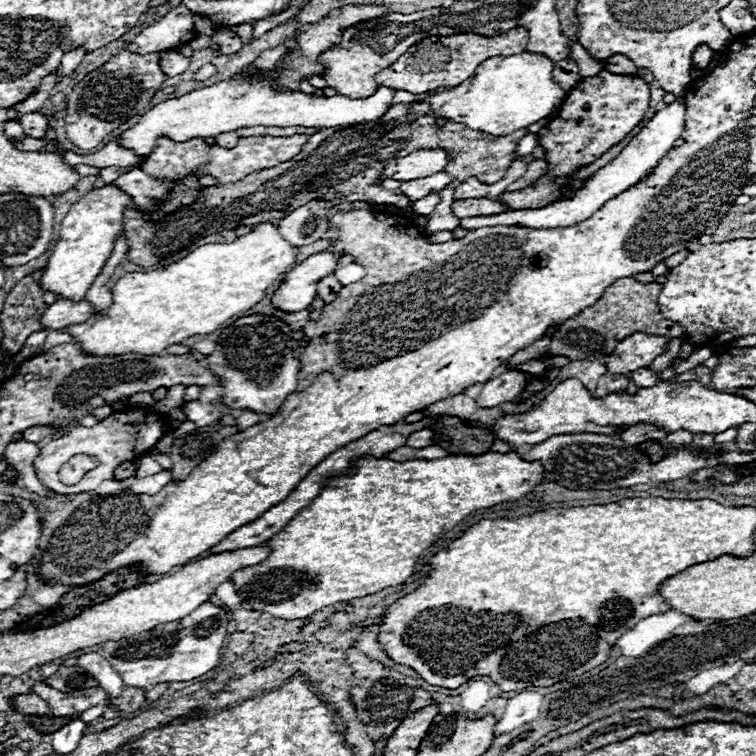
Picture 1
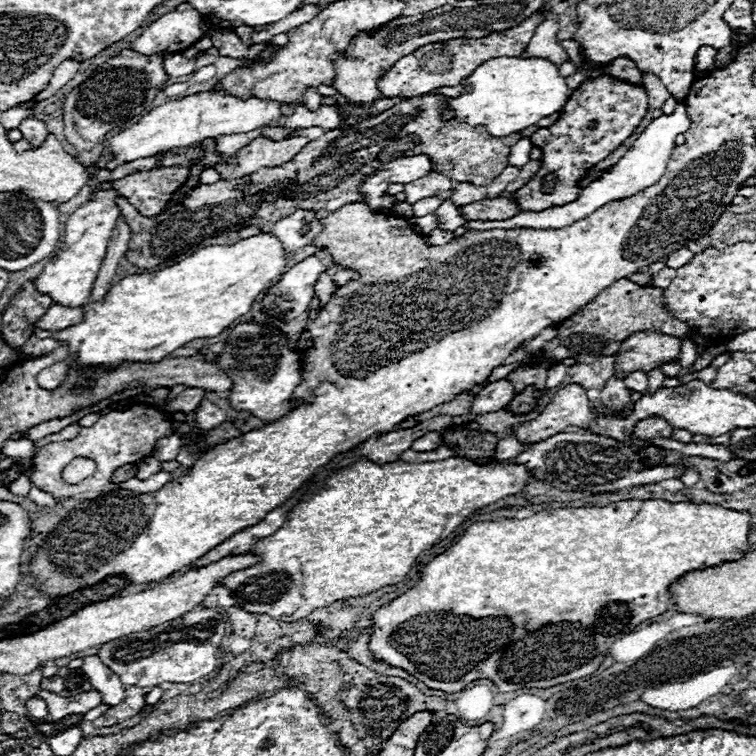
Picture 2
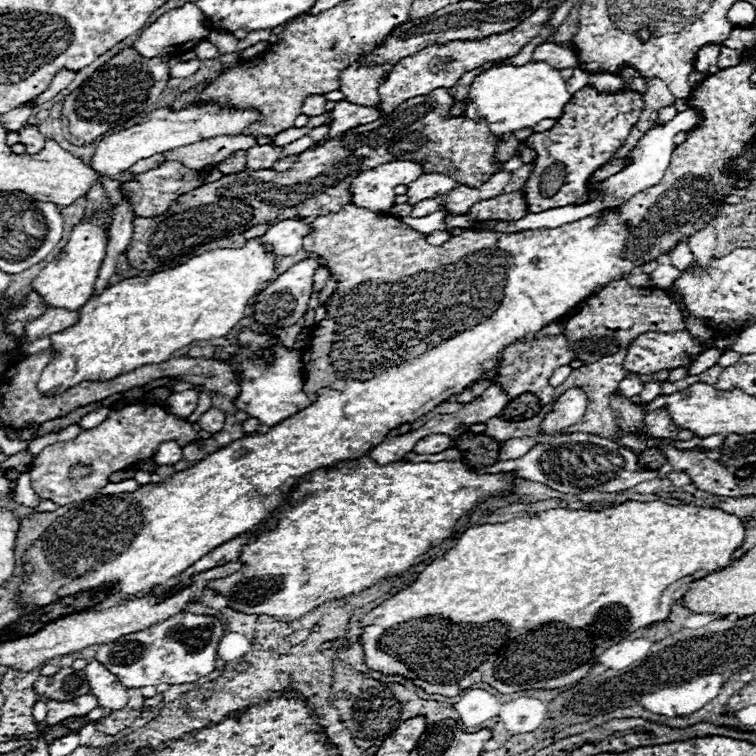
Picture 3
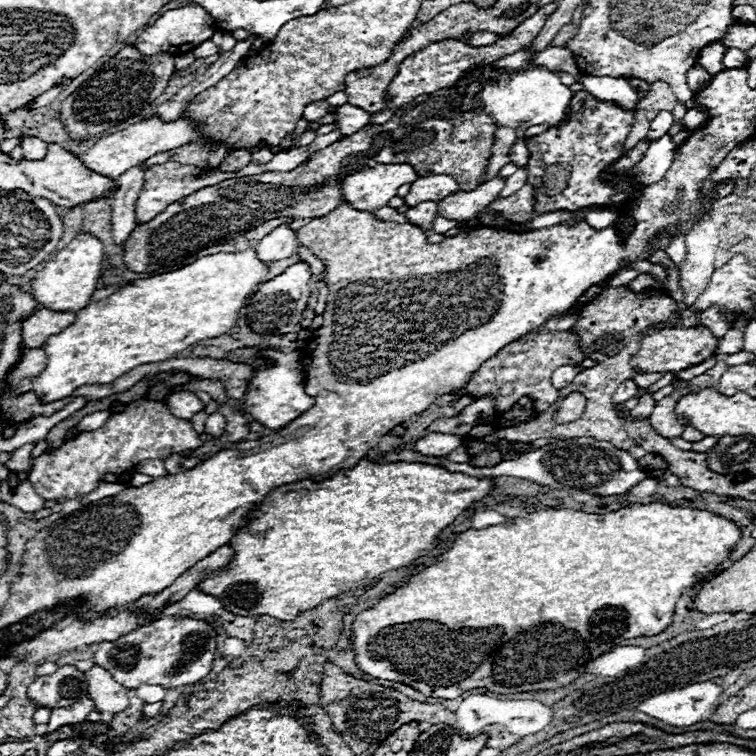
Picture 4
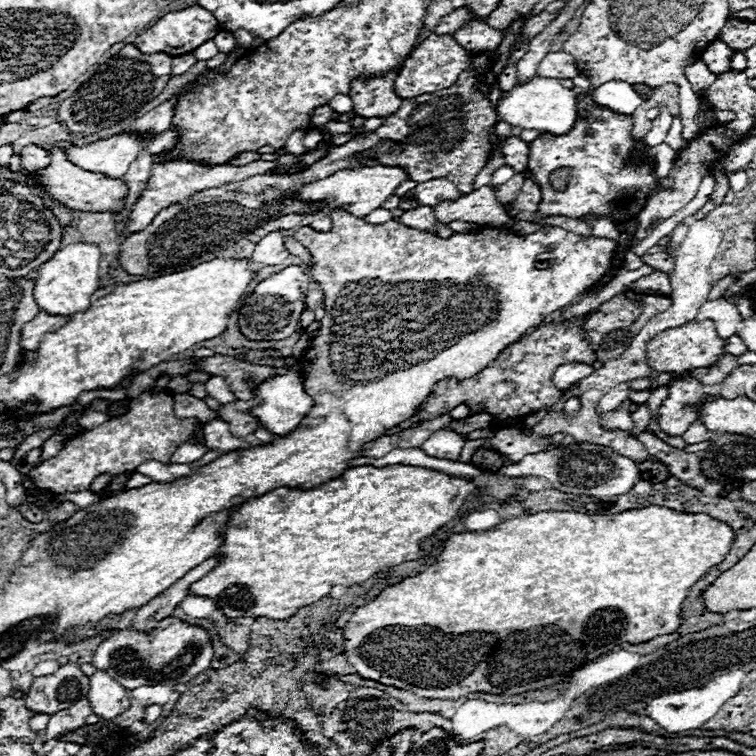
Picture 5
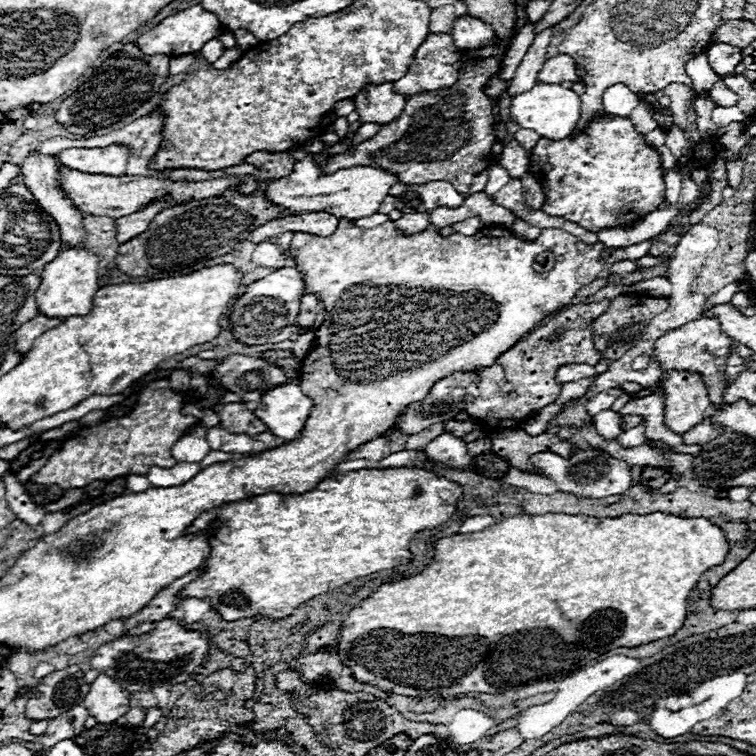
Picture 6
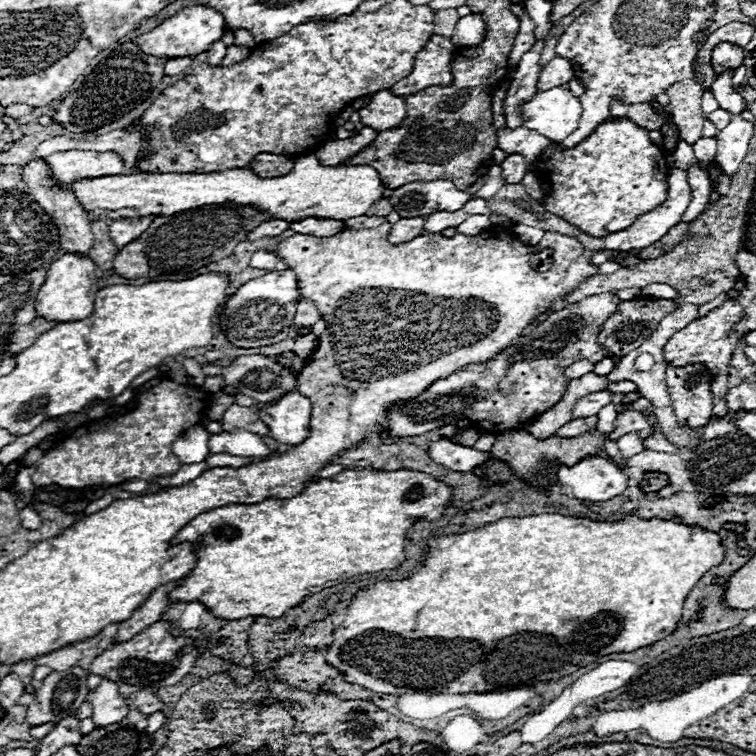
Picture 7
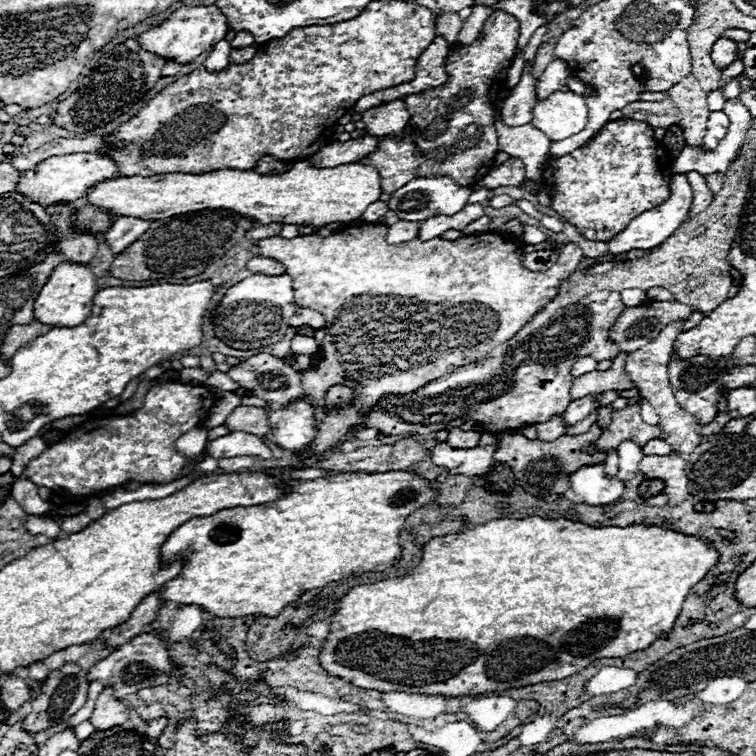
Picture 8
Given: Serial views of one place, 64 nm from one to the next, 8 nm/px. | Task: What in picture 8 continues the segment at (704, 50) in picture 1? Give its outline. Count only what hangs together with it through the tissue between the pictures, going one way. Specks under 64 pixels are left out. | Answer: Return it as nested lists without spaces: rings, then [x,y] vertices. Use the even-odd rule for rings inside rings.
[[[728,38],[719,39],[712,47],[711,58],[718,68],[726,68],[736,60],[736,42]]]

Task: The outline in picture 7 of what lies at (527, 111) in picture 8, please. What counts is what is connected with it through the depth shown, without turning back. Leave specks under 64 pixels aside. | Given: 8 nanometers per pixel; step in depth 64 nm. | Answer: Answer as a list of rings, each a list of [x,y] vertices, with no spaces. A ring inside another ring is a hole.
[[[538,40],[520,60],[518,64],[518,70],[514,74],[514,80],[508,88],[508,94],[504,98],[504,118],[506,118],[506,126],[508,128],[518,128],[522,126],[522,112],[520,112],[520,106],[526,102],[526,100],[532,100],[534,98],[534,92],[536,92],[536,82],[538,82],[538,74],[540,74],[540,66],[538,66],[538,60],[540,60],[540,52],[542,52],[542,46],[544,46],[544,40]]]

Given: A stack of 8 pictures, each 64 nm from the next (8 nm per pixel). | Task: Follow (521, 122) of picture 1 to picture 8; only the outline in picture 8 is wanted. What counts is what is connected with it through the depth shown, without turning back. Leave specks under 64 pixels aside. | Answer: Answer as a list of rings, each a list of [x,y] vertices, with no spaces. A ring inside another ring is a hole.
[[[554,92],[548,100],[536,102],[532,126],[552,142],[574,136],[586,128],[588,106],[584,96],[574,92]]]

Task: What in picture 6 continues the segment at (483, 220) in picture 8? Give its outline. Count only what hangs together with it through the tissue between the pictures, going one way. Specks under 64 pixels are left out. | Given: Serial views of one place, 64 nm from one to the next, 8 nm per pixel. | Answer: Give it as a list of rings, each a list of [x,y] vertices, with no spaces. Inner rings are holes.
[[[472,217],[465,221],[452,225],[455,232],[462,233],[466,236],[471,236],[471,235],[475,234],[483,226],[484,226],[484,224],[482,223],[482,221],[480,220],[479,217]]]

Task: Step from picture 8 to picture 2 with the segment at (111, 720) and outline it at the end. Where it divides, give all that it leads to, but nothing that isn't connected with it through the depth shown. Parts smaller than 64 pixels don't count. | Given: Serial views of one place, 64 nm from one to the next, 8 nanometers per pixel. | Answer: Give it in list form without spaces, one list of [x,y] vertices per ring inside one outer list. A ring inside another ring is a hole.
[[[86,656],[82,672],[88,676],[92,688],[102,694],[102,704],[118,706],[124,700],[126,686],[114,672],[110,672],[110,668],[106,668],[106,664],[102,664],[98,656]]]

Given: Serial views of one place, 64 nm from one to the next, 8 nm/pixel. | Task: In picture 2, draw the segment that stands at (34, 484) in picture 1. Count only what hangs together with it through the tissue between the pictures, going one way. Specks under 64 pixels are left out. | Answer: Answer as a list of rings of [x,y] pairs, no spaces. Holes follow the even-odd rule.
[[[20,438],[20,440],[6,440],[6,442],[2,444],[2,454],[8,456],[8,458],[18,460],[22,472],[30,478],[30,462],[32,462],[32,456],[36,454],[34,442],[30,442],[28,438]],[[32,486],[32,490],[30,490],[30,500],[38,506],[56,506],[56,500],[52,496],[48,496],[46,492],[38,490],[36,486]]]

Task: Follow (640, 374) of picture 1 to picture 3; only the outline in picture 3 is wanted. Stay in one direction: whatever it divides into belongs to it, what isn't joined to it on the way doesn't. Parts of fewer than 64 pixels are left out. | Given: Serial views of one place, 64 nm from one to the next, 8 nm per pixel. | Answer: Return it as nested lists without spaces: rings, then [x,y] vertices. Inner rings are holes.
[[[630,374],[626,376],[622,382],[620,382],[620,394],[626,396],[626,398],[632,398],[632,396],[638,396],[642,392],[642,382],[636,374]]]

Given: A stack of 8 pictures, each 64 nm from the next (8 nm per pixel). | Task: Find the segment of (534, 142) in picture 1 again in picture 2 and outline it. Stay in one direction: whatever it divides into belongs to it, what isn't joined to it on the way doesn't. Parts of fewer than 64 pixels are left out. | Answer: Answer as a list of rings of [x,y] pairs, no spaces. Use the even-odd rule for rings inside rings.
[[[520,138],[518,144],[514,144],[512,152],[510,152],[510,160],[508,166],[518,166],[522,168],[528,160],[530,160],[530,150],[532,150],[532,142],[528,138]]]

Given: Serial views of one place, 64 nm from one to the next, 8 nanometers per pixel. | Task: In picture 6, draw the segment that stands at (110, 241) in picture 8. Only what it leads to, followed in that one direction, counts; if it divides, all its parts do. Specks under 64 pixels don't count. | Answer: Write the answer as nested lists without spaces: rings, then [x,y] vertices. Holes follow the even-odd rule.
[[[158,200],[154,202],[152,206],[144,208],[142,212],[134,212],[132,216],[124,216],[124,218],[118,218],[114,220],[114,228],[116,228],[116,240],[120,244],[124,244],[126,240],[132,240],[134,236],[146,232],[148,224],[154,220],[154,216],[164,210],[168,204],[164,200]]]

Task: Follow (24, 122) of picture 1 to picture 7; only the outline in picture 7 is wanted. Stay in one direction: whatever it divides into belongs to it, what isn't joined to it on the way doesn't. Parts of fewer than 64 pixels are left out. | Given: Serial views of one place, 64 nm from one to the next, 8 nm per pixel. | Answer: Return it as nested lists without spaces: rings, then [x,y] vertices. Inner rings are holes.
[[[32,160],[22,168],[22,180],[24,186],[30,190],[28,194],[44,208],[44,212],[52,218],[52,222],[58,226],[58,234],[60,234],[60,246],[66,254],[82,254],[88,256],[92,250],[92,230],[90,230],[90,222],[88,222],[88,214],[84,212],[84,208],[78,204],[74,192],[68,190],[60,190],[58,186],[52,184],[50,176],[48,176],[48,166],[44,160]]]

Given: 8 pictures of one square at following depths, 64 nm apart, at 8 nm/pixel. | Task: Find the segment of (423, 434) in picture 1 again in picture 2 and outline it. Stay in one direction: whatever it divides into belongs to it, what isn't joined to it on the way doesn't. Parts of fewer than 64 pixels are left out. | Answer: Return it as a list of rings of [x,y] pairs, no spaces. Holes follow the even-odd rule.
[[[428,432],[428,434],[424,434],[422,438],[414,440],[412,450],[416,450],[416,452],[430,452],[430,450],[436,450],[436,448],[440,448],[440,446],[444,446],[442,434],[438,434],[438,432]]]

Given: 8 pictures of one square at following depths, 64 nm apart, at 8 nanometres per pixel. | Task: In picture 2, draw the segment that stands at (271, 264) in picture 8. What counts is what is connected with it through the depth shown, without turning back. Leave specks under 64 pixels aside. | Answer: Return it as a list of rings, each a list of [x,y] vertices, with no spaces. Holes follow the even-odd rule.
[[[298,210],[292,216],[278,220],[272,230],[268,230],[268,226],[264,230],[276,236],[288,254],[294,254],[300,248],[308,246],[312,238],[318,236],[318,232],[322,232],[322,224],[314,212]]]

